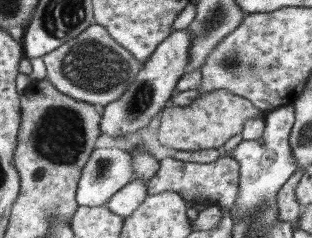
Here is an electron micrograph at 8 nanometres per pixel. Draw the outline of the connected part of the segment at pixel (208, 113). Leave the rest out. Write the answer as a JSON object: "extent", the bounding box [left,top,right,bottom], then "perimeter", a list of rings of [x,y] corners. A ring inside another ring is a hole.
{"extent":[157,89,264,151],"perimeter":[[[225,89],[204,92],[189,106],[163,108],[157,126],[159,144],[166,149],[178,151],[220,150],[229,138],[241,134],[247,118],[262,118],[264,112],[254,108],[246,98],[231,94]]]}

